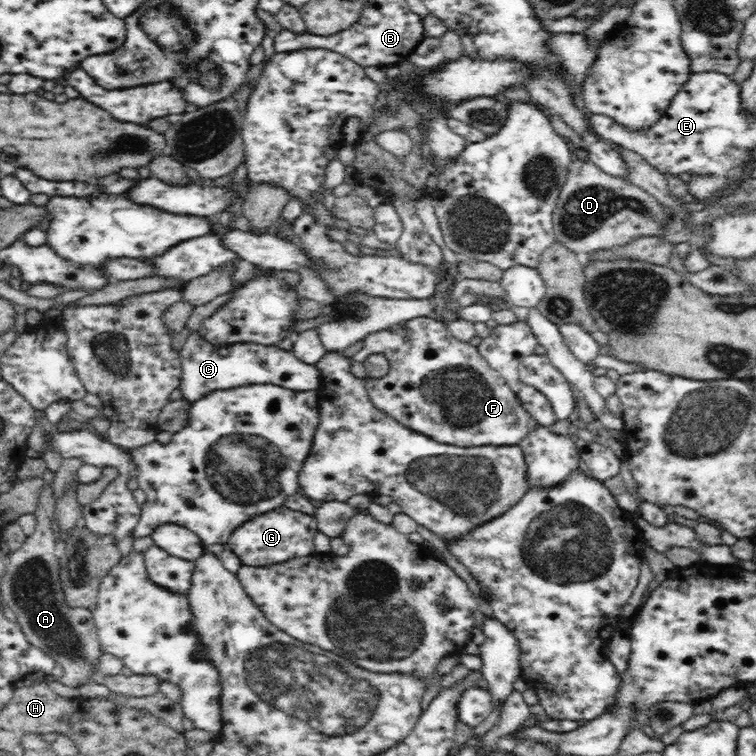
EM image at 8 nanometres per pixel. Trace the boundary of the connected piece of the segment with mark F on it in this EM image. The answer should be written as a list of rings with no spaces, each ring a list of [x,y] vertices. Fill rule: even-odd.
[[[422,316],[403,324],[400,331],[366,334],[363,348],[351,358],[352,375],[363,380],[376,408],[413,431],[442,444],[454,446],[518,445],[539,426],[520,404],[506,379],[482,358],[476,346],[458,340],[434,316]],[[373,354],[384,354],[390,370],[379,378],[368,377],[364,362]]]

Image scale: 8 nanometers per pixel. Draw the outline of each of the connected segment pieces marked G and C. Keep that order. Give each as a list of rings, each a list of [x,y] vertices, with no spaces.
[[[282,506],[240,524],[230,535],[226,546],[236,553],[243,566],[270,567],[296,558],[316,556],[314,551],[316,532],[315,516]]]
[[[199,332],[191,333],[182,349],[181,383],[179,391],[190,403],[208,396],[210,392],[228,390],[236,386],[250,384],[276,384],[290,390],[302,392],[317,390],[321,384],[321,374],[315,365],[301,362],[290,350],[275,345],[264,346],[253,342],[237,342],[231,345],[215,345],[208,342]]]

